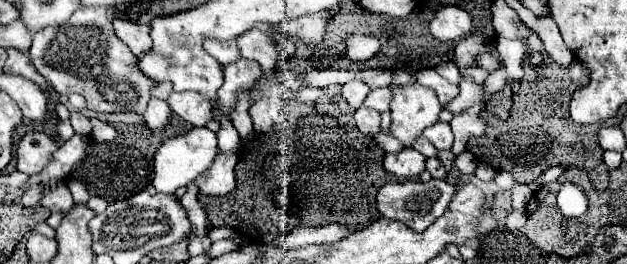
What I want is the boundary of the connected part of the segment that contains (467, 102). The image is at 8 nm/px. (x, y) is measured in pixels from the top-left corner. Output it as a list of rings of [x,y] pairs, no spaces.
[[[461,77],[460,79],[460,93],[454,101],[442,105],[446,111],[450,111],[452,115],[460,115],[464,113],[466,109],[470,109],[474,103],[480,103],[482,99],[482,89],[480,85],[472,83],[469,78]]]

